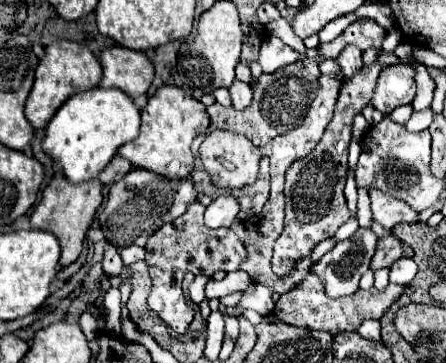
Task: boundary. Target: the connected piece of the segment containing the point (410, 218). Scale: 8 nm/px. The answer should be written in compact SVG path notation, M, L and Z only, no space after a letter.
M371 189L369 191L369 197L371 197L371 209L373 209L373 219L383 225L383 229L391 231L397 223L415 223L419 221L417 219L417 213L407 207L407 203L383 193L383 191L375 191Z

